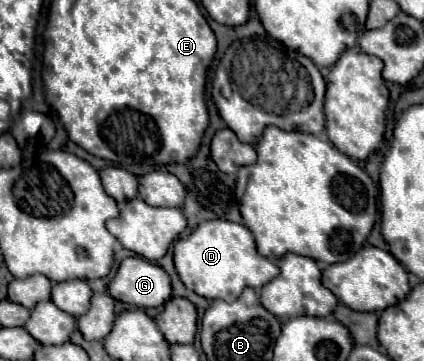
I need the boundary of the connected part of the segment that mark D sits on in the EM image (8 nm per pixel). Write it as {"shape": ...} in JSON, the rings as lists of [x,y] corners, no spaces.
{"shape":[[[224,219],[204,221],[186,239],[178,239],[174,243],[174,265],[186,289],[206,299],[222,299],[228,303],[236,301],[244,287],[260,289],[280,273],[276,265],[256,251],[254,237],[246,225]]]}

